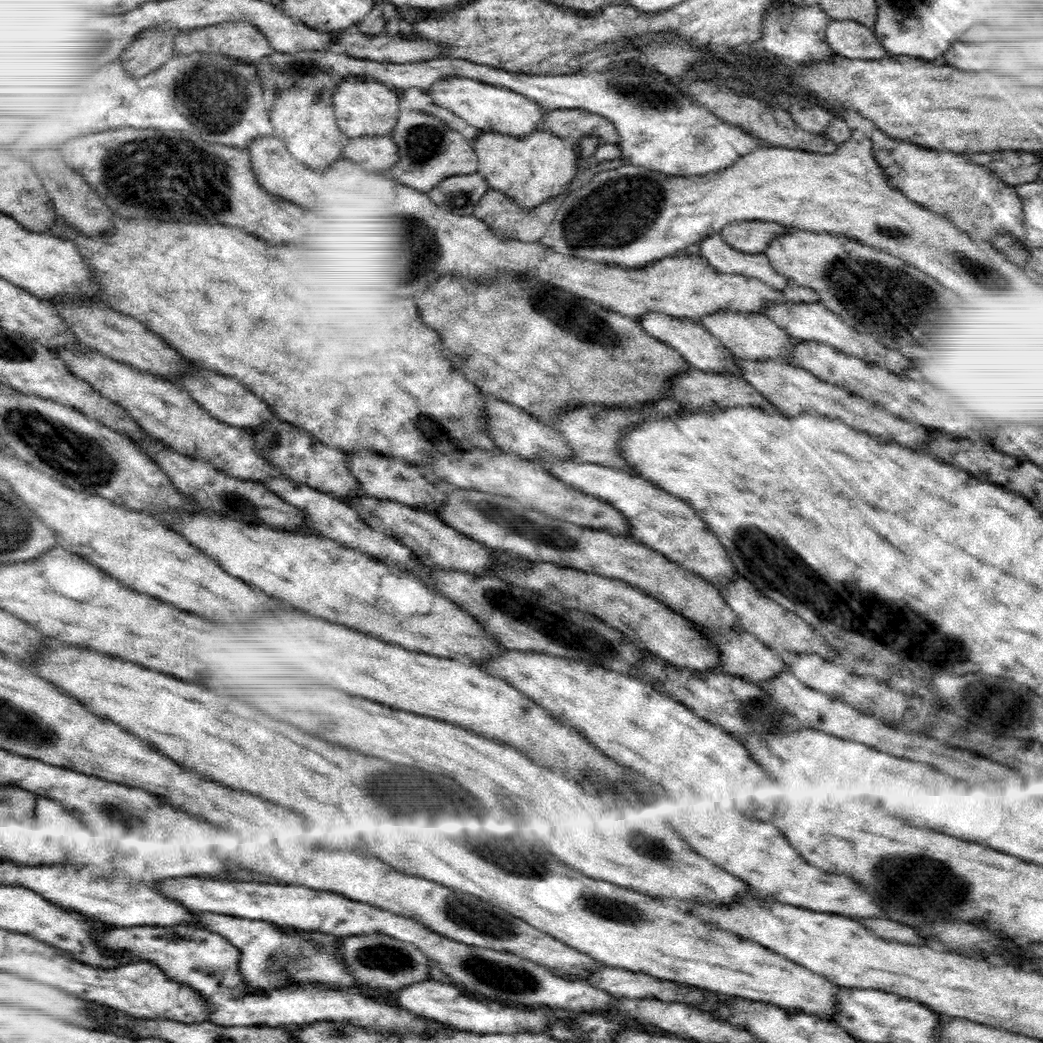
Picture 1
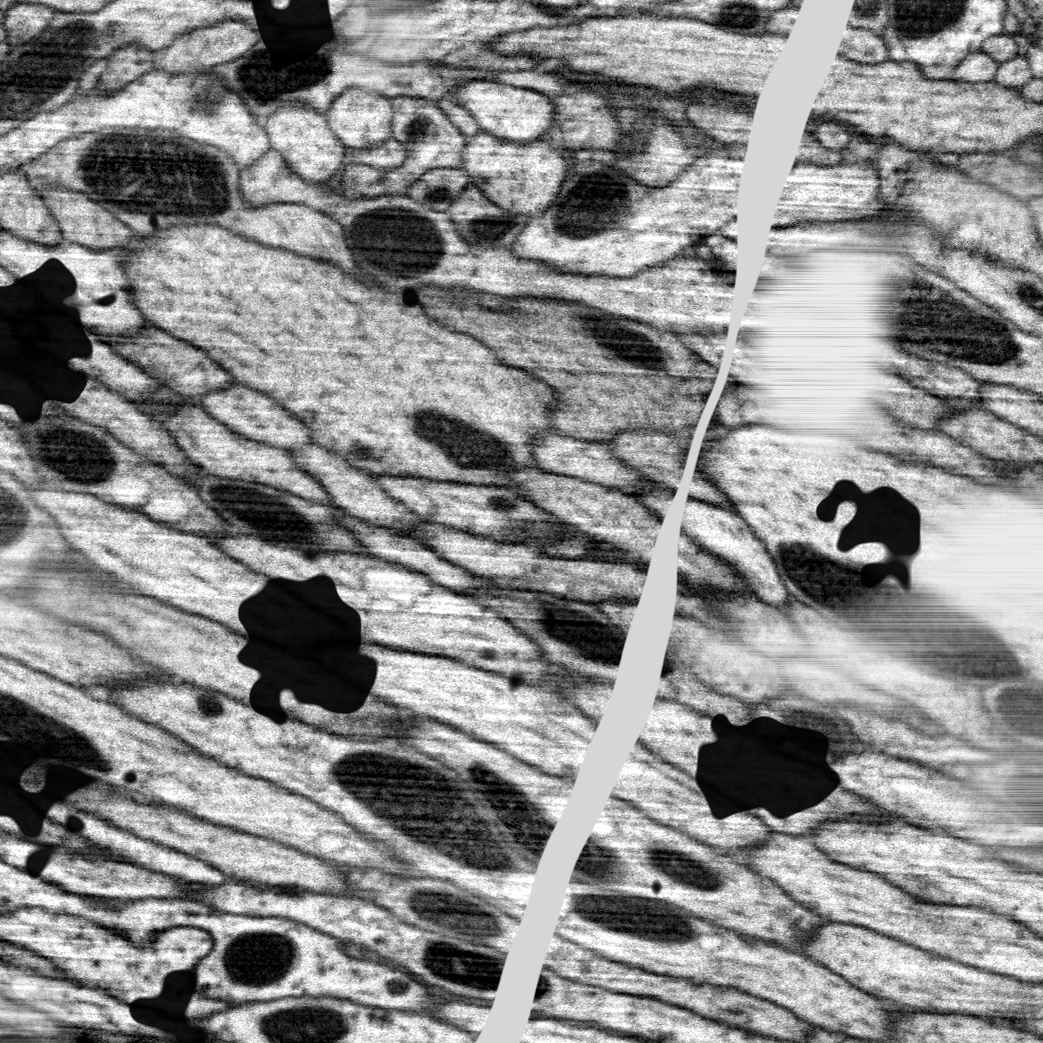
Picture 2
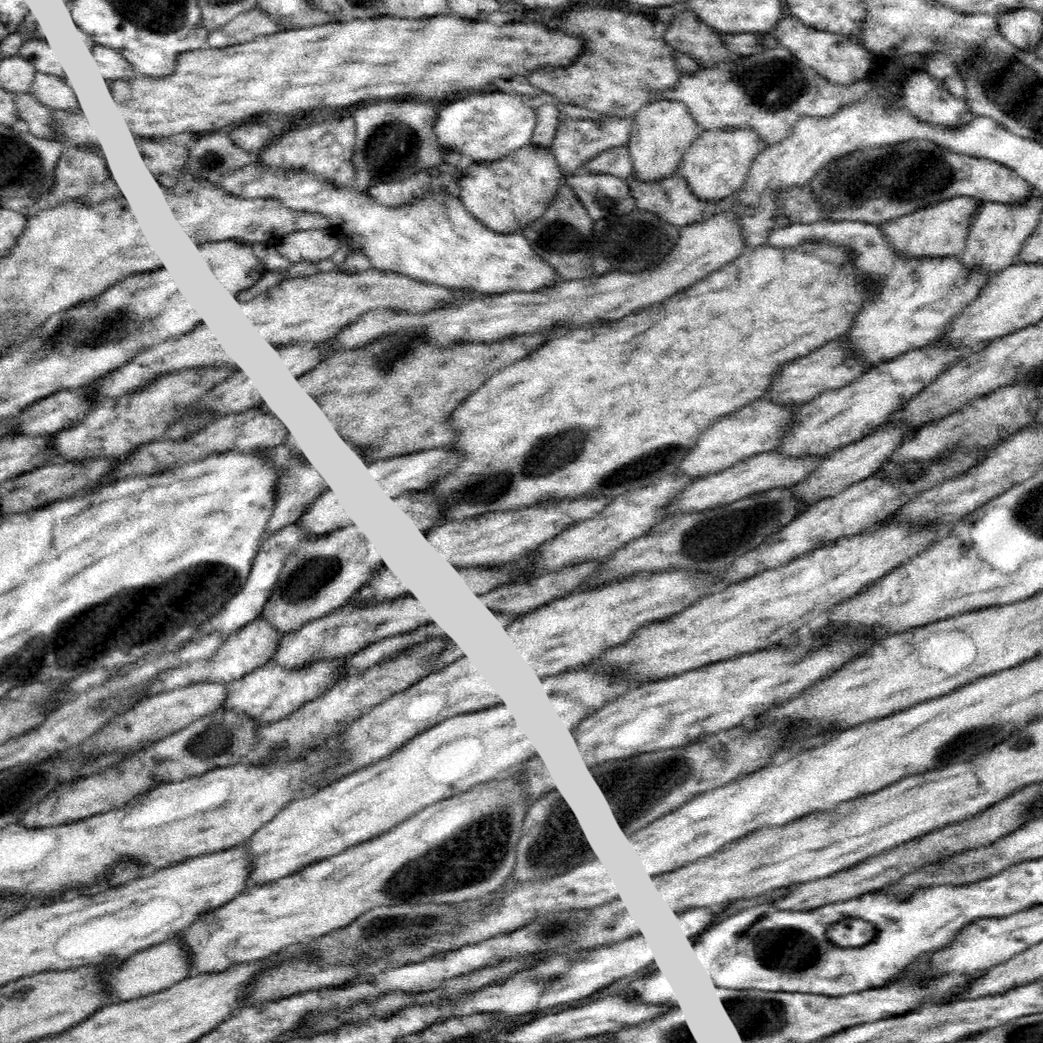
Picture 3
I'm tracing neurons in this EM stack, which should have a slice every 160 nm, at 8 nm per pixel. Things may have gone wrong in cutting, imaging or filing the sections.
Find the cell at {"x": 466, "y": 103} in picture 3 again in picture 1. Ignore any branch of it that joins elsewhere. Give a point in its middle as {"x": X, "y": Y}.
{"x": 485, "y": 107}

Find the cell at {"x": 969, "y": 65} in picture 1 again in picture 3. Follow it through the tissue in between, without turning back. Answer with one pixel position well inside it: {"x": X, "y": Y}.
{"x": 107, "y": 64}

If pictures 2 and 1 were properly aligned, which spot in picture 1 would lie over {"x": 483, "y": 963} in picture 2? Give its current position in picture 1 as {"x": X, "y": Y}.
{"x": 510, "y": 969}

